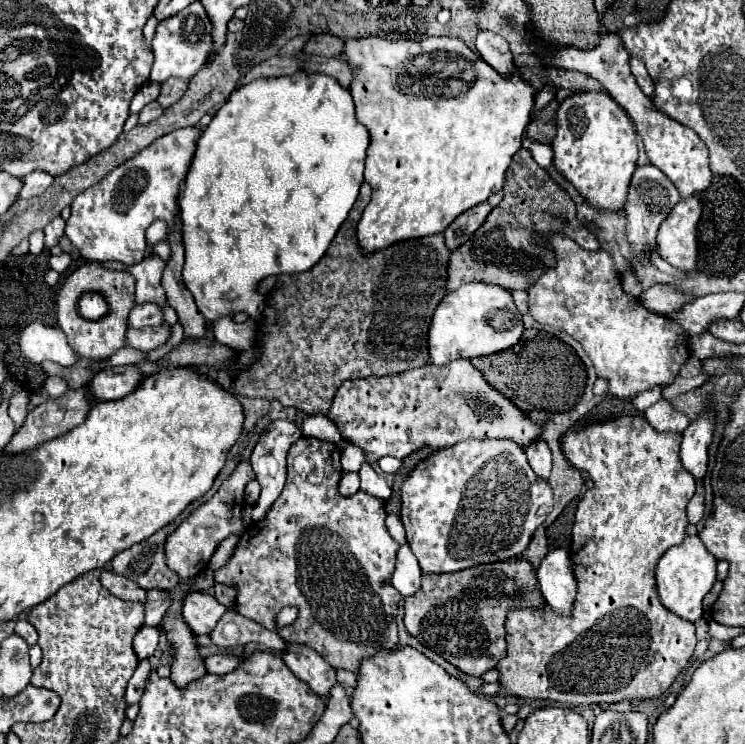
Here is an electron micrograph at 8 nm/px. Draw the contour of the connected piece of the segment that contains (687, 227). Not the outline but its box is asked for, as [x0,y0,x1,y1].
[656,196,702,272]

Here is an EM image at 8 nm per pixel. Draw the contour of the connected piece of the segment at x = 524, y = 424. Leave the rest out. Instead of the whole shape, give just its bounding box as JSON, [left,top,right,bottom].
[328,360,542,464]

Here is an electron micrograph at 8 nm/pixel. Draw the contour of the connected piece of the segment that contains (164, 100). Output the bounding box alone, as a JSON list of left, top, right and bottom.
[158,78,188,108]

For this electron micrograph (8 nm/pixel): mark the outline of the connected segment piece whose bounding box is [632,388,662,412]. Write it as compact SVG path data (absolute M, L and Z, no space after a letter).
M652 388L650 392L642 392L642 394L638 394L638 396L632 400L634 408L636 408L636 410L640 410L640 412L648 410L652 404L656 404L656 402L662 398L662 394L660 394L660 392L662 392L660 388Z

